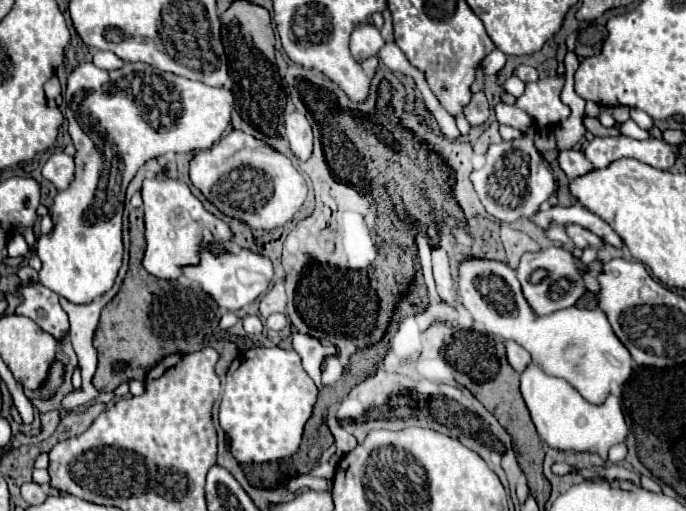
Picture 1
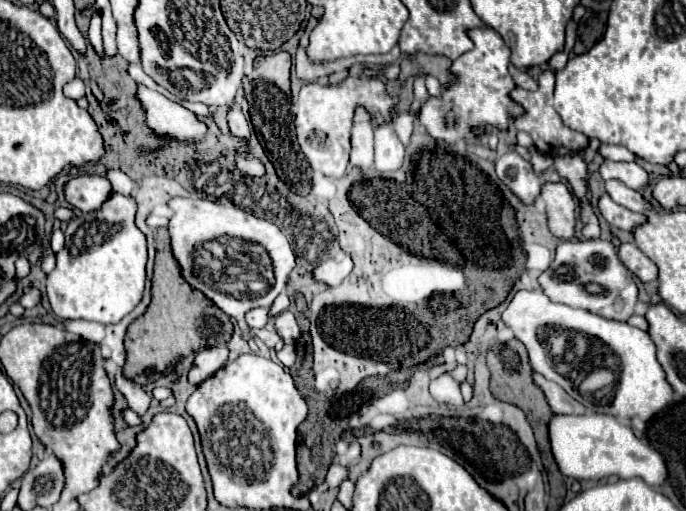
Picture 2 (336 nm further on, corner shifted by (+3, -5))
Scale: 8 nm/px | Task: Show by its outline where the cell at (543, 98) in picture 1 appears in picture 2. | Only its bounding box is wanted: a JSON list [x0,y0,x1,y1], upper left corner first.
[512,70,588,156]

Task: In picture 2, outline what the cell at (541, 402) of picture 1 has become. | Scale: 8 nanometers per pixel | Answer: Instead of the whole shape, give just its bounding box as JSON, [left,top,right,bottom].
[550,414,668,488]

